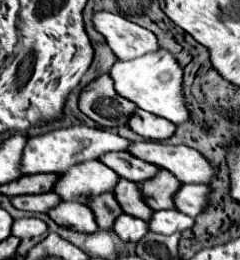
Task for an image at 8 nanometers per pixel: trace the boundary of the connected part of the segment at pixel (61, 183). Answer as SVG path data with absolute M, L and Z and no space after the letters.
M83 161L63 171L57 177L53 191L63 201L87 203L91 197L111 191L117 179L117 173L113 169L107 169L107 165L103 165L101 161Z

